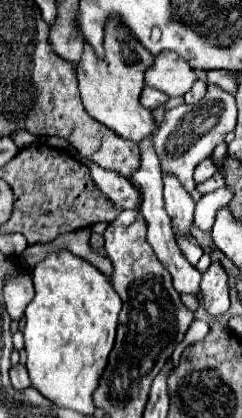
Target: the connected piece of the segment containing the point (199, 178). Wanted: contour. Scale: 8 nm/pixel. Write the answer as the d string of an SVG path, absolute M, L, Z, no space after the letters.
M206 158L206 160L202 160L202 162L196 166L196 170L194 170L194 180L196 180L196 182L204 182L204 180L208 180L210 176L214 176L214 172L216 172L216 166Z

